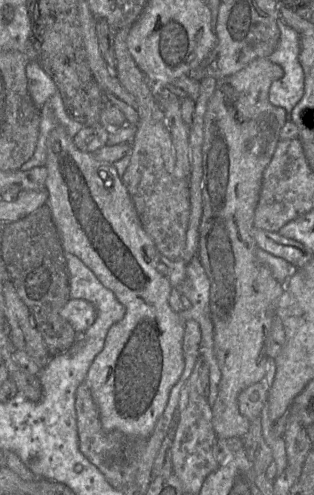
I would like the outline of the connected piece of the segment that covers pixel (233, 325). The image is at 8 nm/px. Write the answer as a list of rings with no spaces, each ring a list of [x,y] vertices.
[[[267,57],[258,58],[250,62],[246,67],[237,73],[220,80],[217,88],[210,97],[207,108],[204,114],[204,135],[202,144],[202,178],[201,178],[201,197],[202,197],[202,216],[199,228],[198,248],[196,258],[203,267],[206,276],[208,277],[209,288],[209,308],[210,317],[214,326],[214,352],[217,360],[217,365],[221,371],[221,379],[218,385],[217,397],[212,405],[212,426],[217,438],[244,438],[250,427],[250,421],[243,416],[239,411],[238,395],[247,387],[264,381],[267,374],[267,349],[270,343],[270,331],[274,318],[277,315],[277,306],[281,298],[284,285],[274,279],[270,270],[258,262],[255,257],[256,243],[251,236],[253,227],[254,209],[259,199],[261,181],[263,171],[271,161],[275,152],[276,146],[280,140],[280,131],[284,124],[288,121],[289,116],[284,108],[274,106],[269,101],[269,89],[275,80],[282,78],[284,71],[281,66],[271,62]]]

